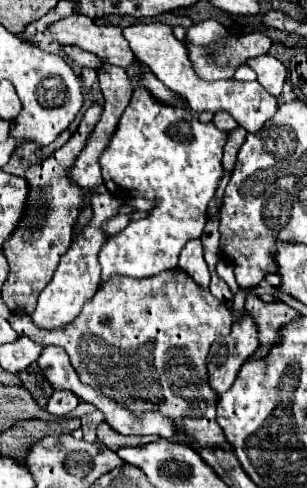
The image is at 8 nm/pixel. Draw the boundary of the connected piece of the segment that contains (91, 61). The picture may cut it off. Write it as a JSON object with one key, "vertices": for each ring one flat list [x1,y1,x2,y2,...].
{"vertices":[[66,45,64,47,64,53,78,65,78,67,92,67,92,69,98,69,102,65,102,61,94,55,94,53,88,53,76,45]]}

